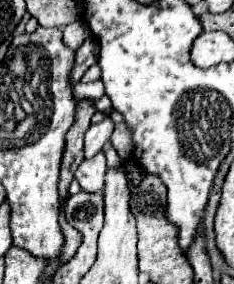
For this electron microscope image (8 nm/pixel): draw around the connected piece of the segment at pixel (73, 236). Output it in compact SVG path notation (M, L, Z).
M61 210L61 218L59 218L59 222L61 222L61 230L63 230L63 234L65 234L63 262L67 262L67 260L75 254L75 250L77 250L77 246L79 246L79 242L81 242L81 234L79 234L73 226L67 224L67 220L65 220L65 216L63 216L63 210Z

